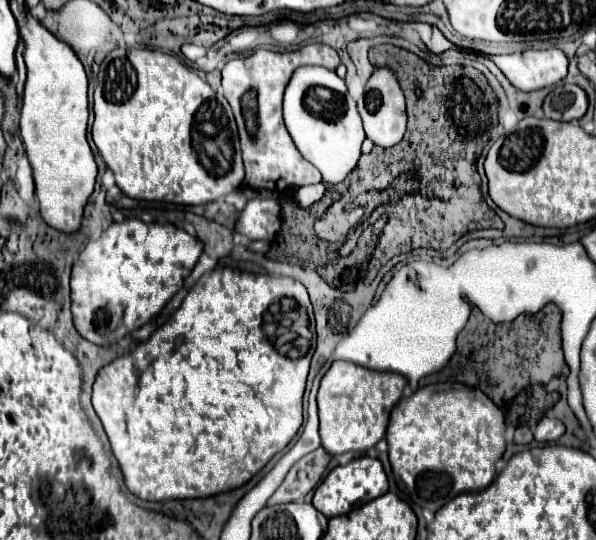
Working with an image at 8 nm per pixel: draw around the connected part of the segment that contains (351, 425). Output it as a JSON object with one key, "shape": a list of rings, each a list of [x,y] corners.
{"shape":[[[333,361],[329,371],[321,379],[317,403],[319,403],[319,433],[321,433],[321,445],[331,455],[341,455],[347,451],[367,451],[377,441],[385,437],[385,429],[391,415],[391,405],[395,407],[403,395],[403,389],[407,385],[407,379],[399,373],[381,373],[381,371],[369,371],[361,365],[349,363],[349,361]]]}

